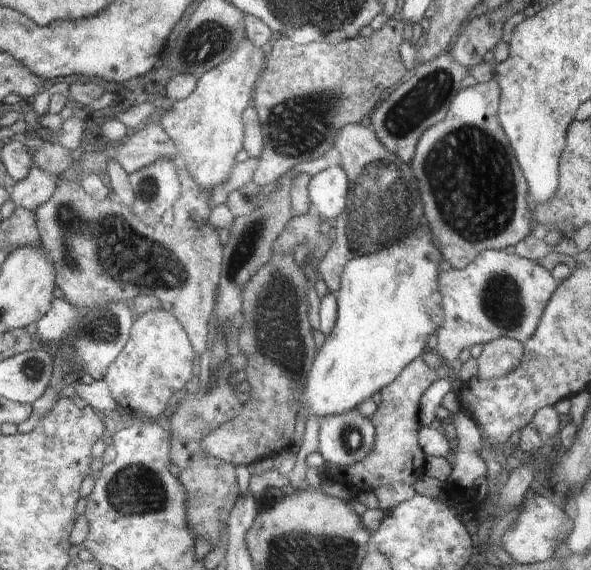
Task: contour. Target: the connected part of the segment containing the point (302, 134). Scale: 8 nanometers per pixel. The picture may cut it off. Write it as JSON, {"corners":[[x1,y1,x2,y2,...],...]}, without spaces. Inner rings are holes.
{"corners":[[389,18,380,29,373,31,369,38,357,36,353,39,347,39,339,44,331,44,323,41,315,41,304,45,296,45,291,43,289,37,279,38,276,42,269,43,267,46,266,67,264,68,260,79,256,82,253,92,252,106,257,111,259,120,261,122,261,132,263,132,263,152,258,160,257,168,255,169,253,180,261,185,275,183,294,166,301,162,307,162,319,158,325,154,330,148,334,146,335,137,338,132,346,124,361,123,364,116,371,115,376,105,382,100,385,92,389,92,395,86,399,85,408,76,406,70,401,74,401,59,399,58,399,45,403,42,403,22,396,19]]}

